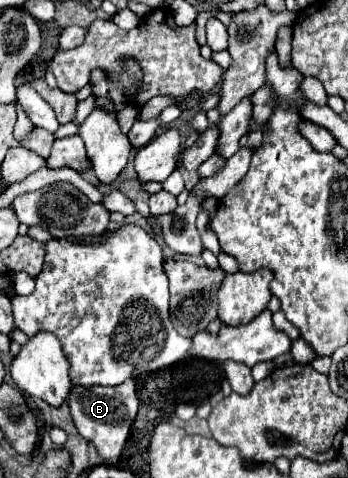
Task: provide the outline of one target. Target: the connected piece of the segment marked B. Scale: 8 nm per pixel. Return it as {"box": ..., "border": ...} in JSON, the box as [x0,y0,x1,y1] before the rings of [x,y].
{"box":[68,378,140,460],"border":[[[128,378],[126,382],[122,382],[118,386],[92,386],[92,388],[74,386],[68,404],[72,410],[74,426],[90,444],[96,446],[98,454],[104,460],[118,458],[126,446],[130,426],[132,426],[132,422],[138,414],[138,406],[140,406],[134,380]]]}

